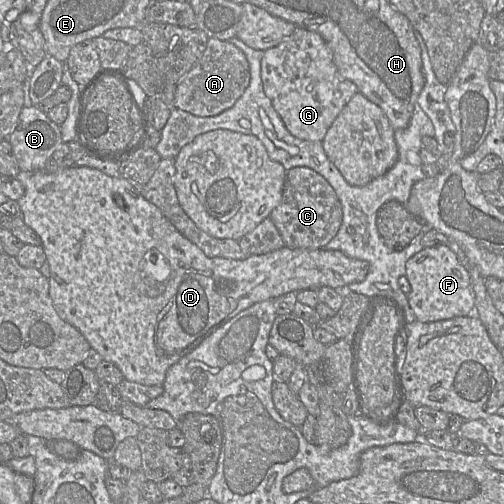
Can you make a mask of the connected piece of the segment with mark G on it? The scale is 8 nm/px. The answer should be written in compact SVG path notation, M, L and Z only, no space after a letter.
M297 28L276 47L264 51L261 79L266 96L288 131L298 139L321 142L339 113L358 92L356 85L340 76L333 54L316 32Z

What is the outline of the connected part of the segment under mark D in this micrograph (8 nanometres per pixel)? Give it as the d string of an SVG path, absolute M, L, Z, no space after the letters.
M72 166L56 173L47 173L43 170L33 173L20 171L16 178L25 187L24 195L17 201L22 211L22 218L25 224L41 238L46 261L50 266L49 294L57 314L77 328L103 360L114 363L122 372L124 379L139 384L162 386L170 366L193 351L216 328L257 302L277 299L288 293L306 289L317 290L321 287L341 289L352 283L362 282L369 270L366 261L350 258L337 250L325 249L291 249L284 246L273 252L250 255L242 260L208 257L196 244L182 235L156 205L145 199L133 183L123 177L109 176L96 168Z

